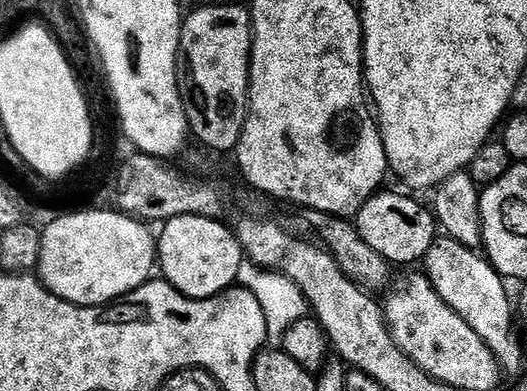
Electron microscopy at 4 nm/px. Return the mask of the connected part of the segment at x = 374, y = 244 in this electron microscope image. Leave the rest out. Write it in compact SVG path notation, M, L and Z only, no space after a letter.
M388 189L378 191L365 202L363 209L359 209L355 217L355 226L361 239L390 265L420 264L431 249L431 245L439 238L437 221L426 204L424 207L419 200Z

